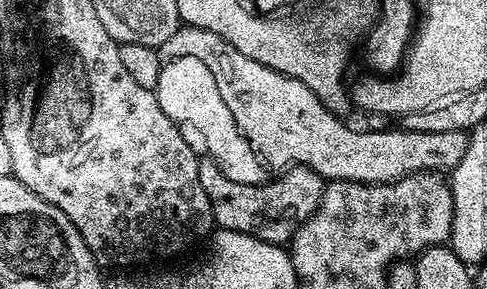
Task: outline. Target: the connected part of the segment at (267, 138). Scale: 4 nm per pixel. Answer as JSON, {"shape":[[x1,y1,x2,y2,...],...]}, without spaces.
{"shape":[[186,24,163,46,158,47,159,58,171,58,171,54,199,54,215,74,219,74,219,86,223,86,223,94,227,94,227,102,231,106,239,106,247,118,251,118,251,126,255,126,255,118,259,118,259,138,255,138,255,130,251,130,251,142,263,150,263,158,271,158,271,168,290,168,307,166,317,172,327,182,396,182,406,174,420,172,450,172,457,164,461,164,461,156,465,156,465,148,469,148,468,131,457,132,417,132,416,130,354,130,343,123,338,114,329,112,325,104,301,80,290,78,287,74,277,72,256,58,245,56,245,52,237,52,233,44,229,44,221,36,209,32,205,28,197,28]]}

